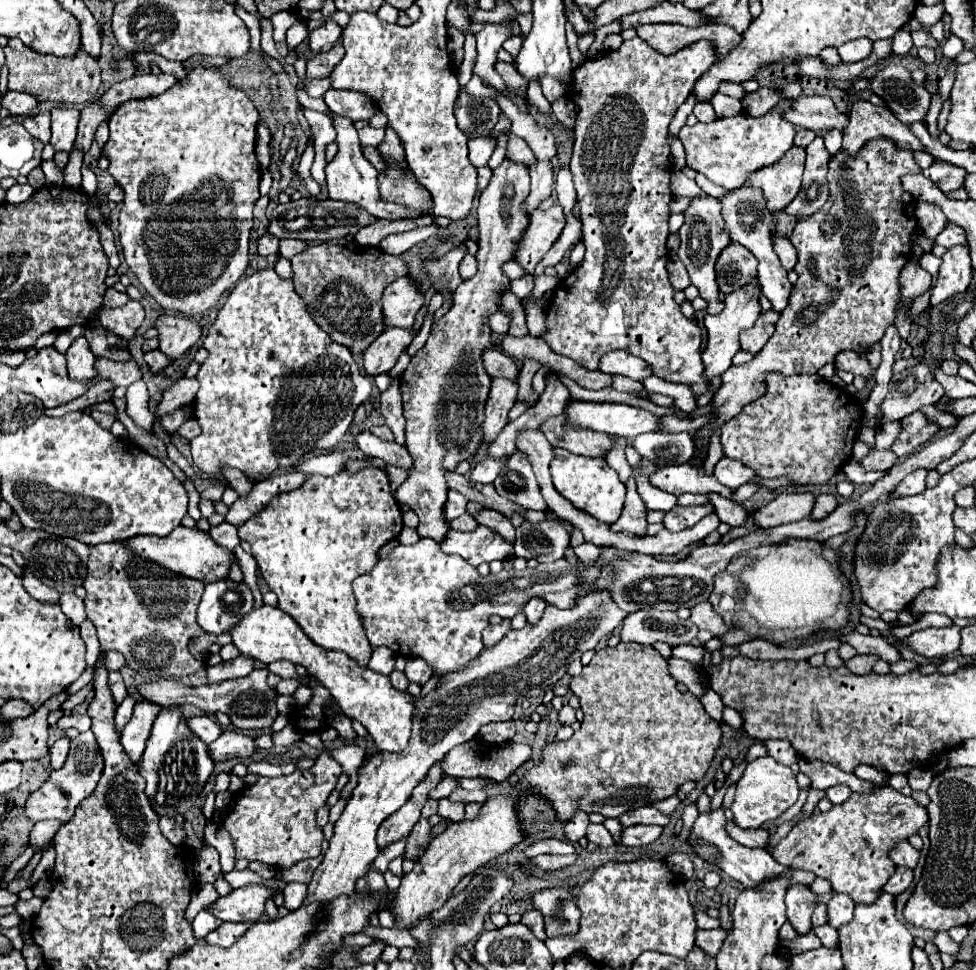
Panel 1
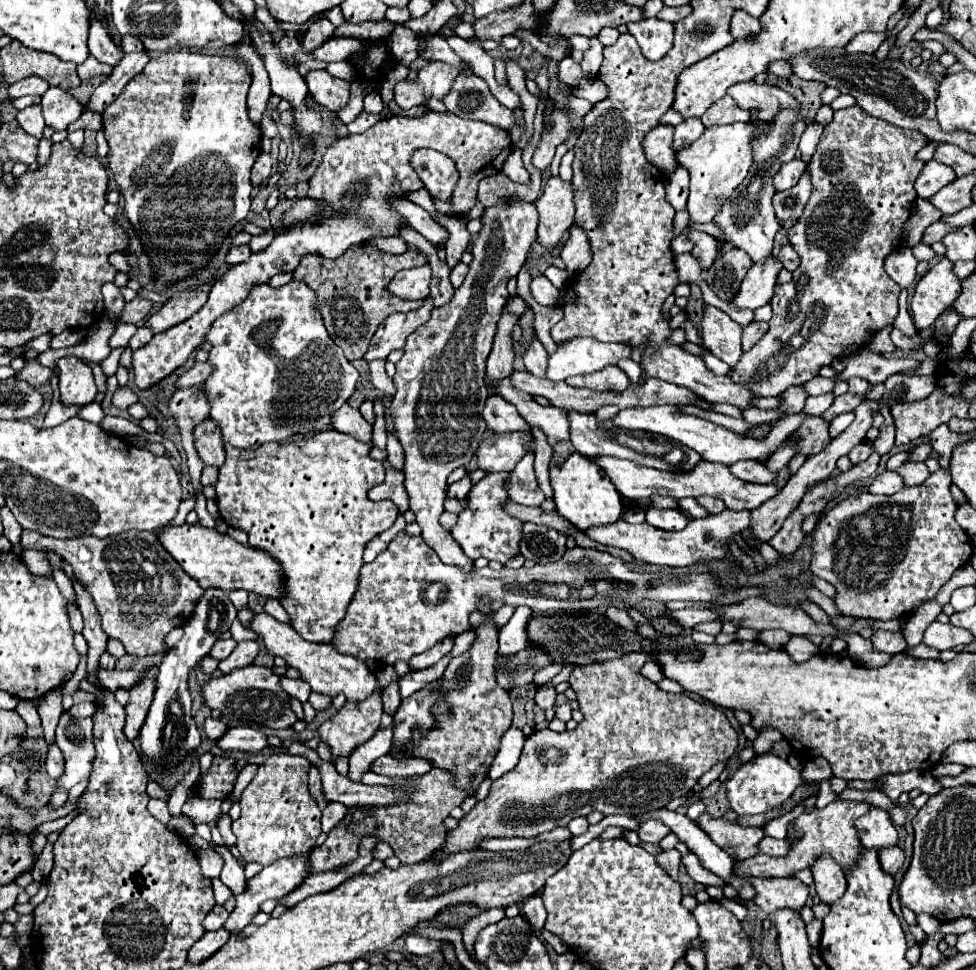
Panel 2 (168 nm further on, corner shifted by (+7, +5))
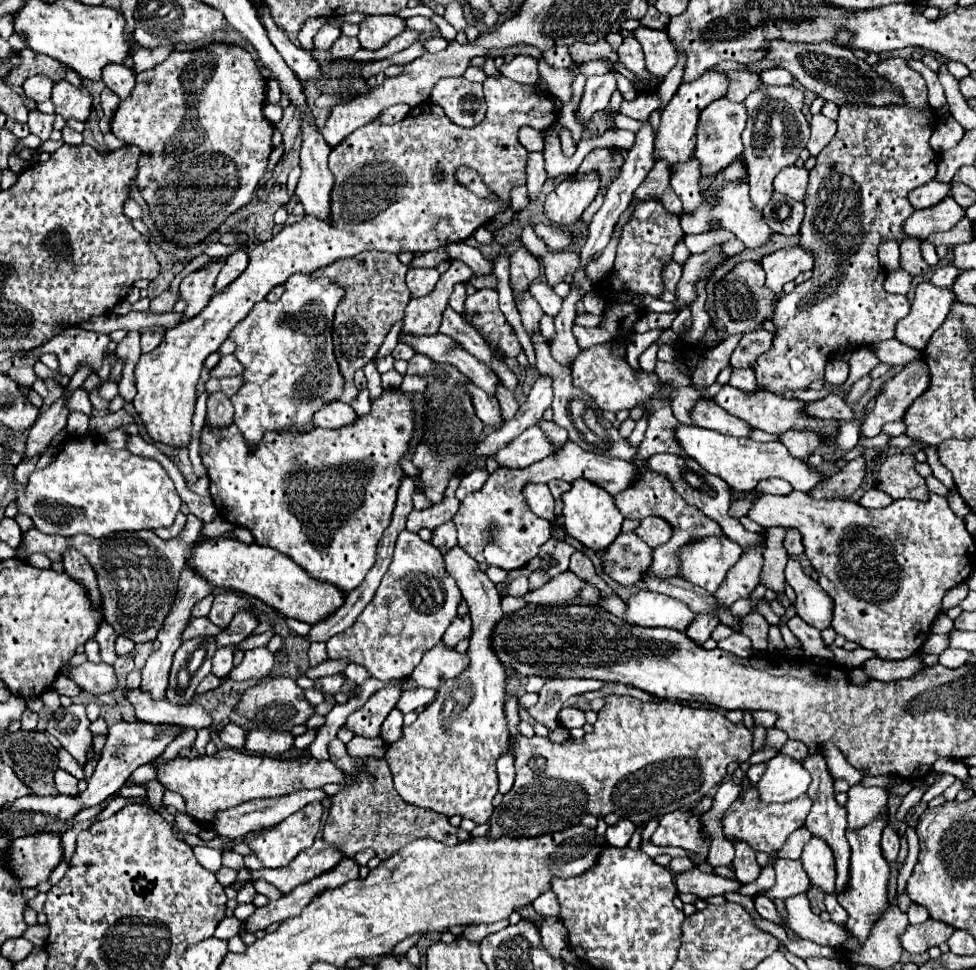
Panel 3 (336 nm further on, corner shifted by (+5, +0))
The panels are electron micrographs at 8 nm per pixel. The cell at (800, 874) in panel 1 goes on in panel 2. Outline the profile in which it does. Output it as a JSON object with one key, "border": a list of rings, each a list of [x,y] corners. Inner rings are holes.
{"border":[[[795,877],[781,879],[749,879],[755,889],[755,905],[767,915],[775,913],[779,907],[791,907],[799,911],[809,897],[809,889]]]}

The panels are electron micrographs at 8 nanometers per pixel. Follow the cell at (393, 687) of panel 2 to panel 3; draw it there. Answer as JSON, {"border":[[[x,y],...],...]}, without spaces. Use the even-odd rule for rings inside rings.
{"border":[[[395,708],[381,726],[381,738],[387,744],[393,744],[397,742],[397,738],[401,738],[401,728],[403,728],[403,714]]]}

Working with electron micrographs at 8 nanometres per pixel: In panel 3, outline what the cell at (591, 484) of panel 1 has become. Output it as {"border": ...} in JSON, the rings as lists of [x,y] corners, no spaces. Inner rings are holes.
{"border":[[[575,480],[571,490],[563,494],[563,522],[565,522],[567,534],[579,540],[585,548],[593,552],[603,552],[619,536],[623,516],[615,506],[613,496],[609,496],[603,488],[587,480]]]}

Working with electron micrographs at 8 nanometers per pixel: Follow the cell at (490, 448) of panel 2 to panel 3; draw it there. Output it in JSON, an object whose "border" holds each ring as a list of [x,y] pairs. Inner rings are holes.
{"border":[[[539,426],[527,428],[509,446],[499,450],[493,458],[505,468],[527,468],[553,452],[553,444]]]}

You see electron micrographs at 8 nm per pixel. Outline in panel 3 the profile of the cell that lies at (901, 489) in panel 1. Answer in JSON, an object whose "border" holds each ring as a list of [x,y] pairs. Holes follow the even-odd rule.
{"border":[[[871,488],[861,496],[861,500],[857,504],[861,504],[863,508],[885,508],[889,502],[891,502],[891,498],[885,492],[879,492],[877,488]]]}

